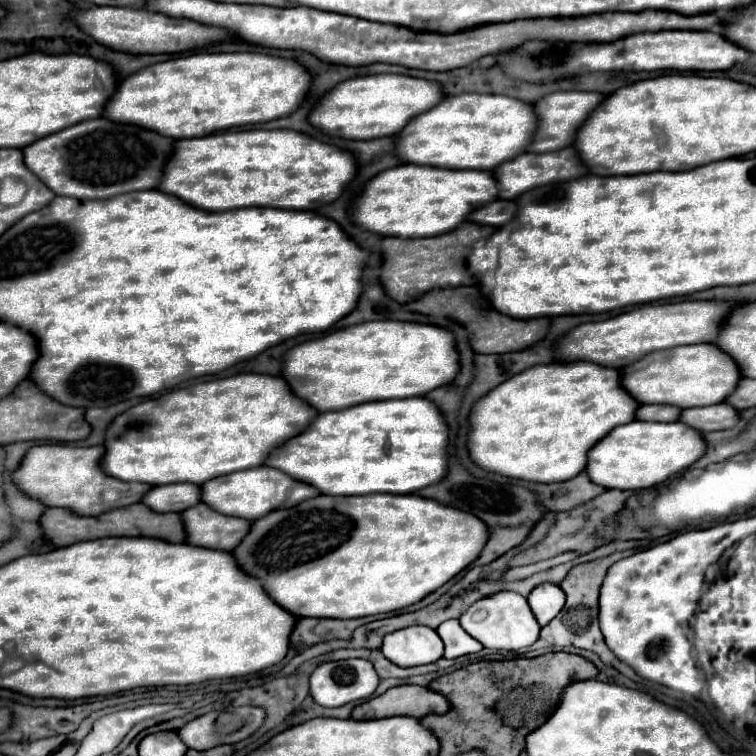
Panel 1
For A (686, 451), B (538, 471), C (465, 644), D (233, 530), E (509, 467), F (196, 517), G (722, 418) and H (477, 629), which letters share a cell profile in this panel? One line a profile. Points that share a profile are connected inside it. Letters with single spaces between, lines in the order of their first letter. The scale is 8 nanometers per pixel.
A
B E
C
D F
G
H

